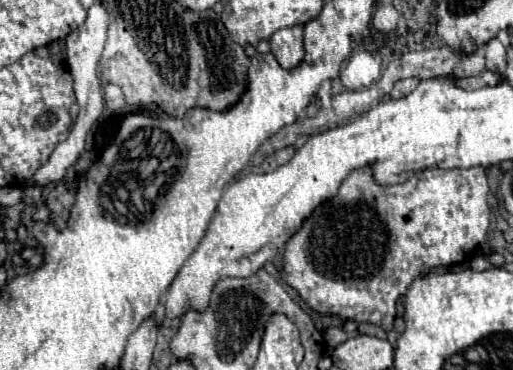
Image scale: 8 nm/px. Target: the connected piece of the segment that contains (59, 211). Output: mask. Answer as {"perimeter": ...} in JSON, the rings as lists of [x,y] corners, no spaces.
{"perimeter":[[[59,183],[51,189],[51,193],[47,195],[47,205],[51,209],[51,223],[57,229],[63,229],[67,219],[69,219],[69,209],[75,203],[75,193],[69,191],[67,183]]]}

